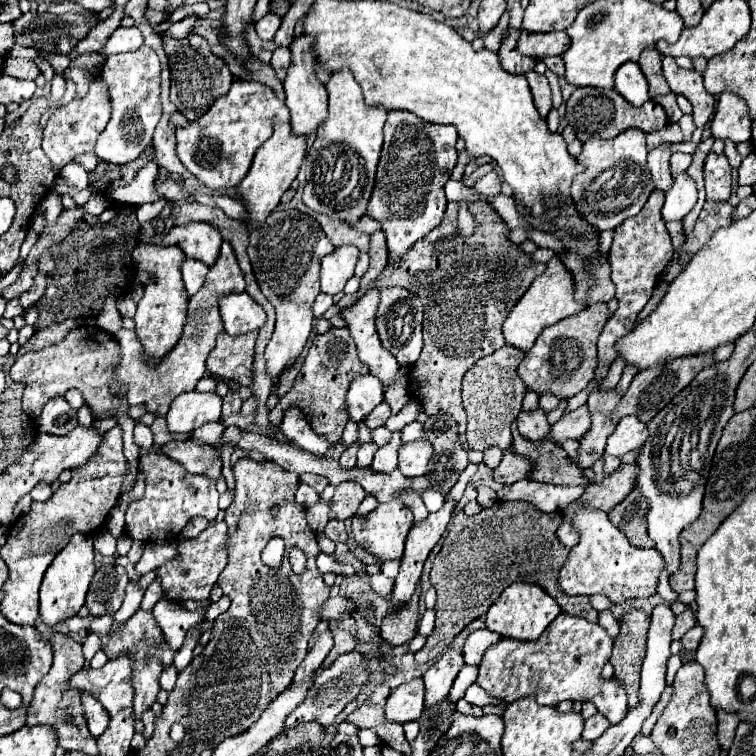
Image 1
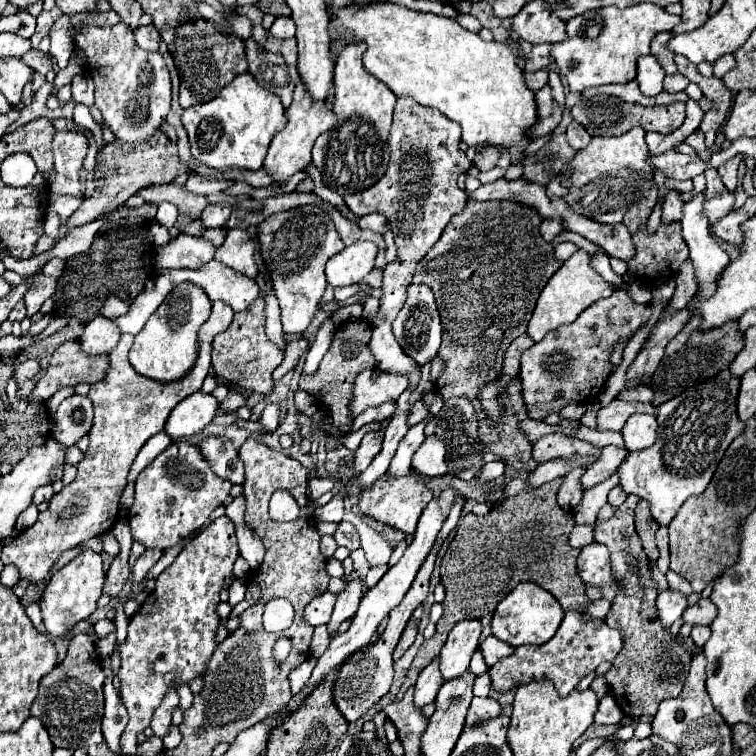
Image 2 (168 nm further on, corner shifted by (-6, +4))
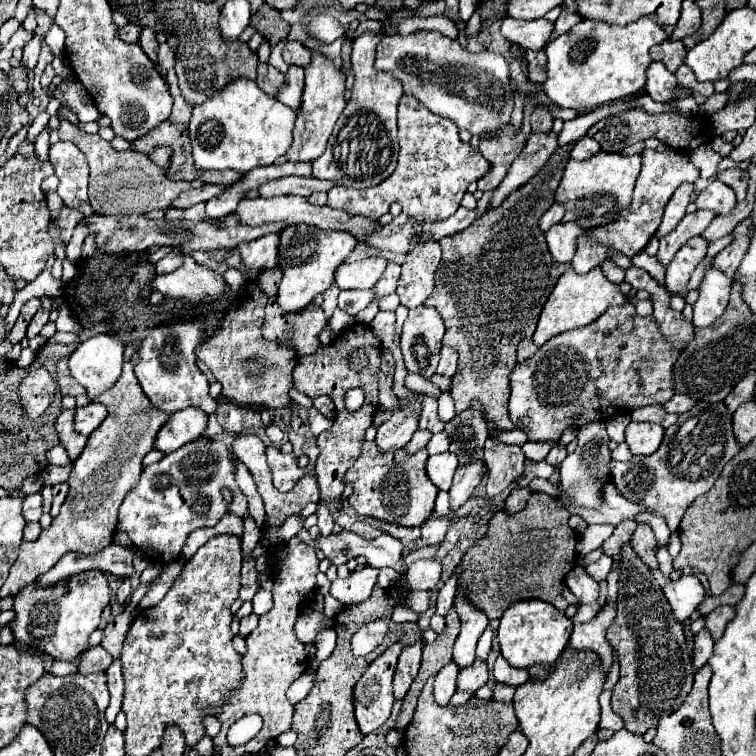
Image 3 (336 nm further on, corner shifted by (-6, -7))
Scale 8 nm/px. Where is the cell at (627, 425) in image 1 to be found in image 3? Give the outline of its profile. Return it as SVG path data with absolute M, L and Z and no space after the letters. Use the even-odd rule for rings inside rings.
M630 423L626 427L626 443L634 455L652 455L664 437L664 427L658 423Z

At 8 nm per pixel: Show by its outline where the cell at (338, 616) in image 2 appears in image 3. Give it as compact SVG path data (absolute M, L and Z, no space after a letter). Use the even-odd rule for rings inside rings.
M366 565L366 569L362 571L354 571L348 579L336 579L332 581L330 587L330 595L340 599L346 607L360 603L364 599L368 599L368 595L372 593L376 579L378 579L378 569Z

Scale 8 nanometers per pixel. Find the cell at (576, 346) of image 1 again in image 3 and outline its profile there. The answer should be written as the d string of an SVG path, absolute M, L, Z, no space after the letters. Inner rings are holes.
M632 303L610 307L594 323L552 337L530 359L518 363L510 373L510 419L528 435L528 441L554 441L572 427L580 429L590 421L608 421L620 411L666 403L674 397L674 363L680 357L670 341L666 341L654 317L640 317Z

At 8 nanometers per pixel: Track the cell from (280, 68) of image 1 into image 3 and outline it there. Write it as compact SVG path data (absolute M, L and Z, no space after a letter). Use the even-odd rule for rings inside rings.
M260 63L258 65L258 79L256 79L256 83L258 83L258 87L262 91L266 91L268 95L274 97L276 91L278 91L278 87L284 83L284 75L278 69L274 69L272 65Z

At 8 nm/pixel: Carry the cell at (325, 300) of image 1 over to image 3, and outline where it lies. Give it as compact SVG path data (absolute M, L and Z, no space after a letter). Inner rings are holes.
M374 289L366 291L340 291L338 307L344 309L348 315L356 315L366 309L374 301Z

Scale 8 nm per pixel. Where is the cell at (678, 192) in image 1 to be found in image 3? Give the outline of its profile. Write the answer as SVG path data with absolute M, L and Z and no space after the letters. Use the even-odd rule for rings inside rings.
M714 267L706 271L706 277L698 287L700 297L694 303L694 327L708 327L714 323L714 319L718 319L718 315L724 313L730 297L730 287L732 281L726 279L726 275L720 271Z

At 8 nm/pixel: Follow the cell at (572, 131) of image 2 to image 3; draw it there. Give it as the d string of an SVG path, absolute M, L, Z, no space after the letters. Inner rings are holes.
M582 137L582 139L578 139L576 143L574 143L574 147L572 147L572 153L570 153L570 157L572 159L578 159L578 161L586 161L586 159L590 159L592 155L596 155L600 151L600 145L592 139L592 137Z

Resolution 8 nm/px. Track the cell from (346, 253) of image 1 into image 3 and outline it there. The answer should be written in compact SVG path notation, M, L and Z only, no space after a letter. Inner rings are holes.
M368 257L354 263L342 263L336 271L336 285L340 289L370 289L378 283L386 269L384 257Z

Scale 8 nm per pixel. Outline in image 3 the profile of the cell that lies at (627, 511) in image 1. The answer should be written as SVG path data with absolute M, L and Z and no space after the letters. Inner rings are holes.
M638 525L638 529L634 531L634 537L632 537L632 549L634 553L650 567L650 569L658 569L658 561L656 561L656 549L658 549L658 543L654 539L654 533L648 525Z

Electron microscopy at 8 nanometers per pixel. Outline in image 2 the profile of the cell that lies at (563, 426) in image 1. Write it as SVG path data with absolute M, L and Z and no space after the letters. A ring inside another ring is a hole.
M614 398L608 406L602 406L596 414L596 430L620 430L628 416L636 412L648 412L656 414L658 408L652 404L640 404L640 402L626 402Z

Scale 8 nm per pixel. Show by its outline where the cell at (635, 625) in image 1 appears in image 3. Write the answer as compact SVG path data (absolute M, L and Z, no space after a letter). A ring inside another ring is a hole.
M626 543L626 547L622 549L620 581L618 581L618 615L612 627L608 629L606 637L620 657L620 681L614 687L612 709L624 719L628 731L644 735L650 727L658 725L660 717L678 711L678 707L684 703L686 695L692 689L694 667L684 639L684 625L674 619L672 607L668 605L662 587L654 581L650 569L632 553L630 543Z

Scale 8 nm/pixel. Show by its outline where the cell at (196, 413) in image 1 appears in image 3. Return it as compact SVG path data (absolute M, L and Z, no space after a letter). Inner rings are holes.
M194 407L176 411L158 431L154 449L162 453L172 453L182 445L186 445L188 441L198 439L206 429L206 423L208 423L208 415L204 411L198 411Z

